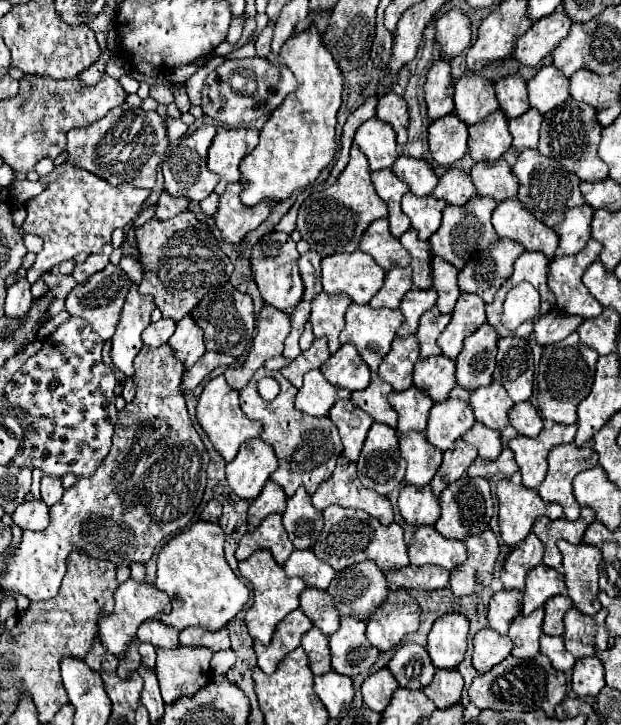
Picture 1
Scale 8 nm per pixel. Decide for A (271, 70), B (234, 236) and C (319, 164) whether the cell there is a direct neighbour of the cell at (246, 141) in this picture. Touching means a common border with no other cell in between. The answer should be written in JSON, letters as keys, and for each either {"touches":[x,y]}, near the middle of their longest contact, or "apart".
{"A":{"touches":[232,127]},"B":{"touches":[226,187]},"C":{"touches":[248,155]}}

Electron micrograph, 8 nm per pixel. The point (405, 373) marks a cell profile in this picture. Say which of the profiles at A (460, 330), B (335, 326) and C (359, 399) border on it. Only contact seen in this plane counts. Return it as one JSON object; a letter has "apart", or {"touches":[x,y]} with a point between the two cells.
{"A":"apart","B":"apart","C":{"touches":[384,381]}}

